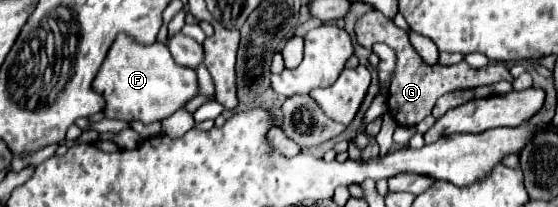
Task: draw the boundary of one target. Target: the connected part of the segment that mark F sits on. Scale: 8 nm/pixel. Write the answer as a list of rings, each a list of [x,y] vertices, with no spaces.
[[[119,35],[93,81],[93,89],[105,97],[105,117],[129,123],[153,123],[163,121],[177,109],[185,107],[185,103],[199,93],[199,83],[195,69],[177,65],[165,43],[139,45],[133,43],[131,37]]]

